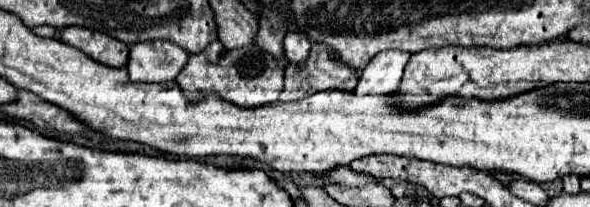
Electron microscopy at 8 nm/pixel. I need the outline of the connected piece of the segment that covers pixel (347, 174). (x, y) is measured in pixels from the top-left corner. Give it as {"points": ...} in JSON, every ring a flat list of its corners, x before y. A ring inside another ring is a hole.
{"points":[[337,167,337,169,331,173,331,181,333,181,333,183,353,185,353,187,363,187,363,185,367,185,367,183,375,183,373,177,369,177,369,175,359,175,359,173,355,173,353,169,349,169,349,167]]}

